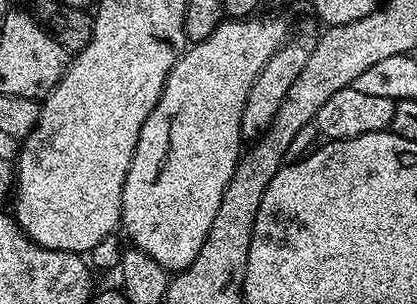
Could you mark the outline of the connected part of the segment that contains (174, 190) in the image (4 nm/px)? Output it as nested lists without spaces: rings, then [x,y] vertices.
[[[279,16],[257,18],[226,18],[211,37],[182,51],[177,64],[169,70],[155,109],[151,109],[147,121],[143,121],[123,185],[121,227],[129,234],[128,242],[132,246],[159,261],[170,273],[187,269],[187,265],[199,257],[199,249],[203,249],[203,241],[207,241],[207,233],[211,233],[211,221],[215,221],[215,213],[219,213],[223,189],[227,189],[237,160],[243,154],[241,118],[247,105],[247,93],[251,93],[251,85],[255,85],[255,77],[259,77],[263,65],[267,65],[290,38],[291,30]]]

